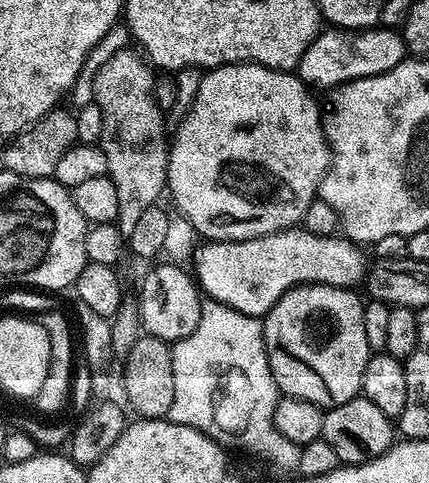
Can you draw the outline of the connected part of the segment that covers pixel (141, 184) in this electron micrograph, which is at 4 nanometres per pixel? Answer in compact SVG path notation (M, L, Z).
M125 49L110 57L95 72L92 79L93 102L102 111L103 127L98 144L106 155L107 176L117 188L118 215L115 222L125 237L132 233L142 212L157 204L160 199L158 197L161 193L163 195L167 188L170 143L164 125L164 111L158 107L156 97L153 95L155 78L153 68L143 56L138 53L136 55L132 49Z

